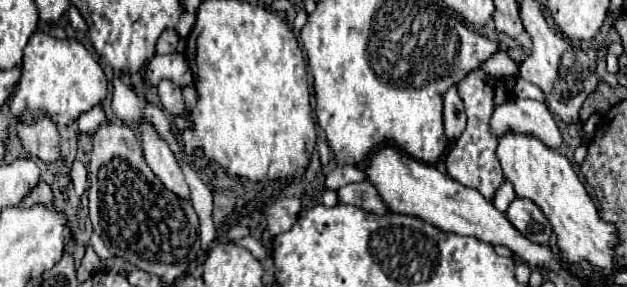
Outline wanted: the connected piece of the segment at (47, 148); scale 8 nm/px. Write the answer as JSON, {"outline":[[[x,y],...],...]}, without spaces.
{"outline":[[[38,118],[30,126],[18,122],[16,132],[22,142],[22,148],[28,154],[40,158],[46,164],[56,162],[60,158],[60,136],[56,124],[50,122],[50,118]]]}

